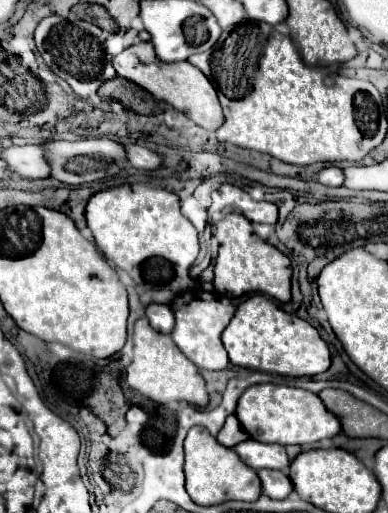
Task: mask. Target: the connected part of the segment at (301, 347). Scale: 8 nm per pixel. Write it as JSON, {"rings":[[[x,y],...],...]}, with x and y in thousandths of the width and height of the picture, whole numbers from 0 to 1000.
{"rings":[[[652,575],[611,598],[606,618],[575,645],[575,673],[601,712],[735,735],[812,735],[853,712],[848,676],[822,645],[765,614],[735,610],[678,575]]]}

